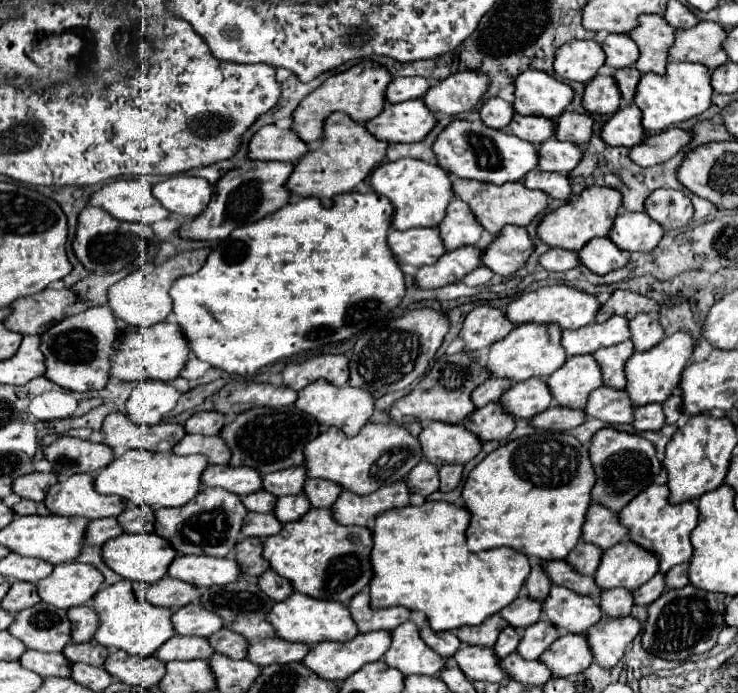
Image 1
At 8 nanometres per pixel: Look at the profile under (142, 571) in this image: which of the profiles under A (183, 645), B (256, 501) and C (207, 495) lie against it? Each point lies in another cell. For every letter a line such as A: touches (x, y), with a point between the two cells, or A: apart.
A: apart
B: apart
C: touches (166, 542)

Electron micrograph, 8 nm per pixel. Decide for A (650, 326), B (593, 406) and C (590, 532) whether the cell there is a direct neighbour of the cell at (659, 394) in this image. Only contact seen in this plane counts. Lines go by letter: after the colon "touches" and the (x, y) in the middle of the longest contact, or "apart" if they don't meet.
A: touches (651, 347)
B: touches (628, 397)
C: apart

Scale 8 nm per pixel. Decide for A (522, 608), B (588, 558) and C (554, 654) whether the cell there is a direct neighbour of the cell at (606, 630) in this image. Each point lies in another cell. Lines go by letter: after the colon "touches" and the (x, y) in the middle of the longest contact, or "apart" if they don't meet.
A: apart
B: apart
C: touches (588, 648)

